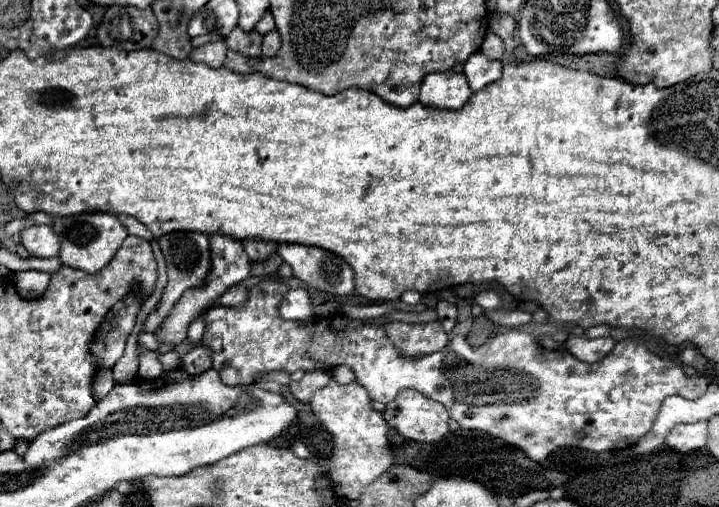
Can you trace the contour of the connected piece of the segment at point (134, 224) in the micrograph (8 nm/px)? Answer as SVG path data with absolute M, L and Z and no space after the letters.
M116 215L120 221L122 221L122 225L126 225L126 231L130 233L130 235L140 235L140 237L144 237L146 241L152 241L152 233L140 223L140 221L136 221L134 217L130 217L130 215Z

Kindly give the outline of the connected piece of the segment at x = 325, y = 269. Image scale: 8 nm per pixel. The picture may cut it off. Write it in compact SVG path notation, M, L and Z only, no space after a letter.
M280 243L276 253L292 267L296 279L332 295L348 295L354 289L352 267L332 251L314 245Z

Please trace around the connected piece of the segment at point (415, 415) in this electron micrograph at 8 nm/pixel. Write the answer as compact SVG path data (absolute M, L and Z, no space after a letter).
M404 391L386 405L384 419L406 439L418 443L438 443L448 435L448 411L444 405L416 391Z

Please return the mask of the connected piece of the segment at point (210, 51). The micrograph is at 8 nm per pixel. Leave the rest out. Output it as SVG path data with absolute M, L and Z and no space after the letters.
M212 41L212 43L206 43L198 49L194 49L190 53L190 59L194 63L206 63L210 67L222 67L224 65L224 59L226 59L226 43L224 41Z

